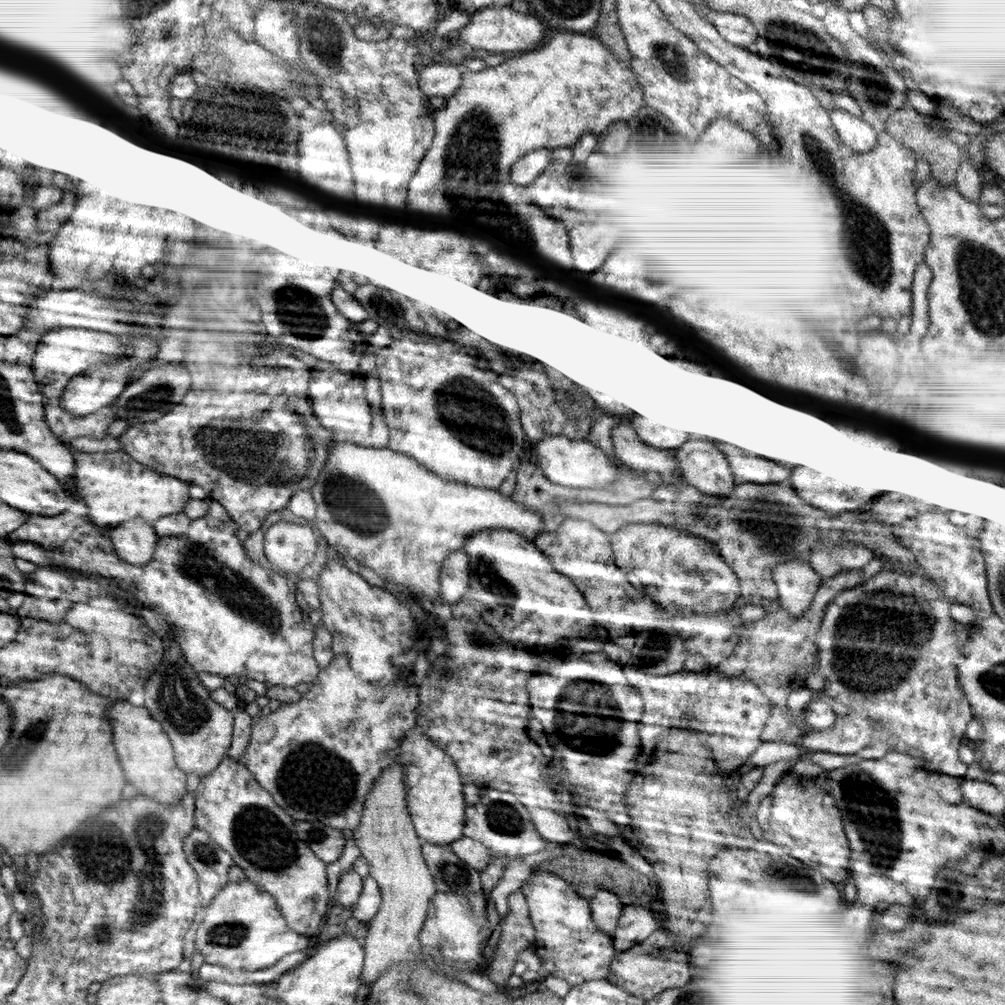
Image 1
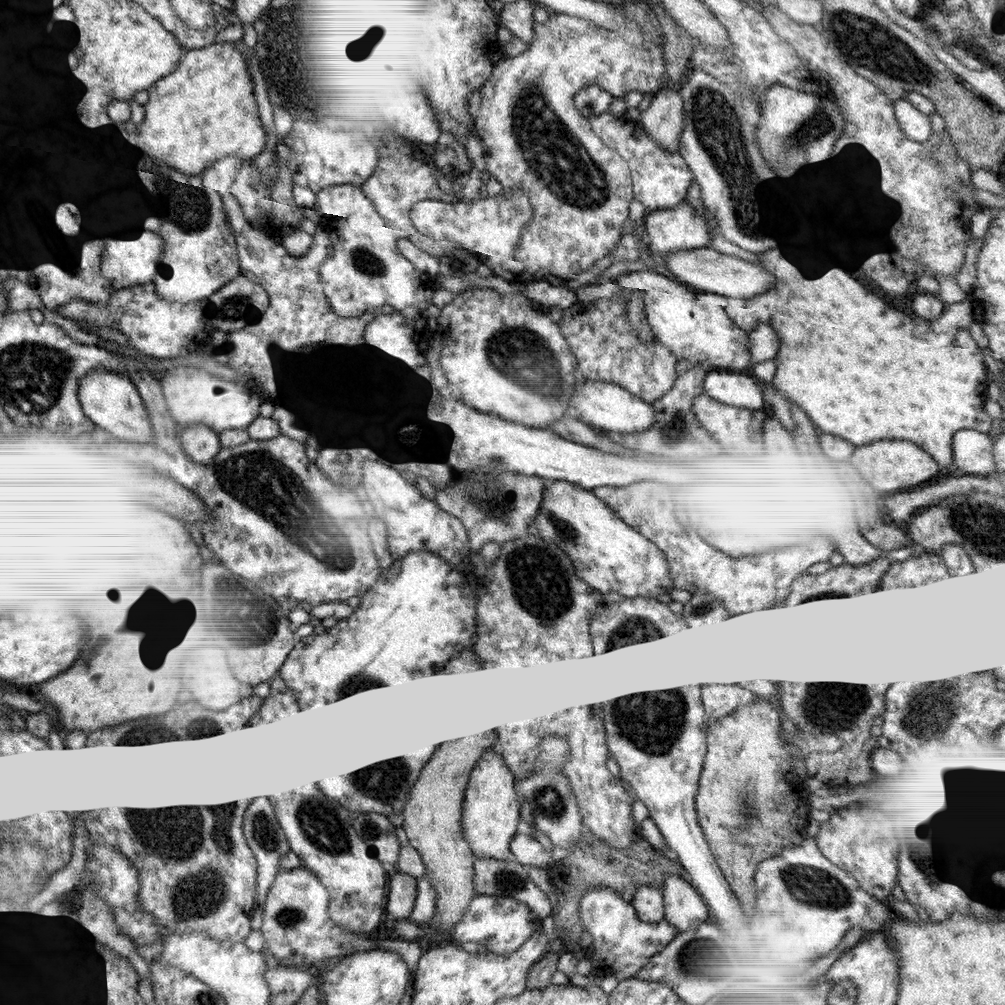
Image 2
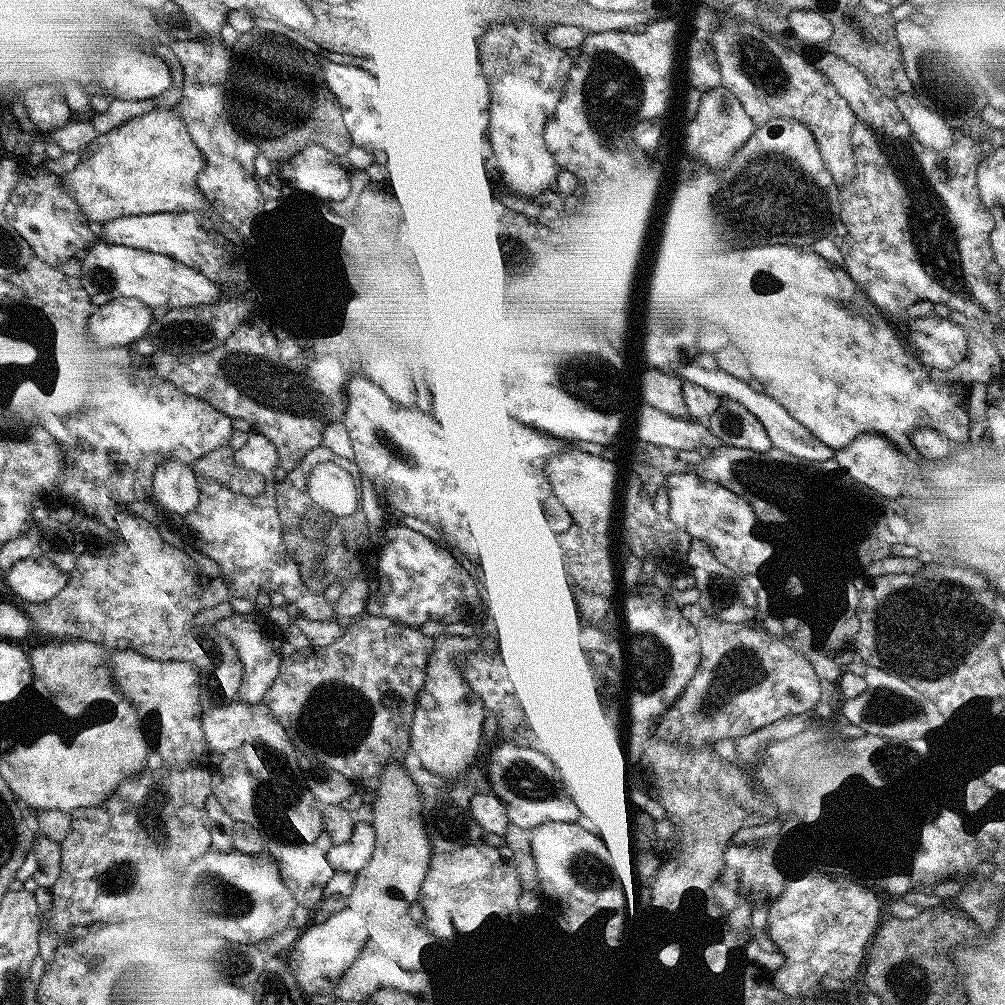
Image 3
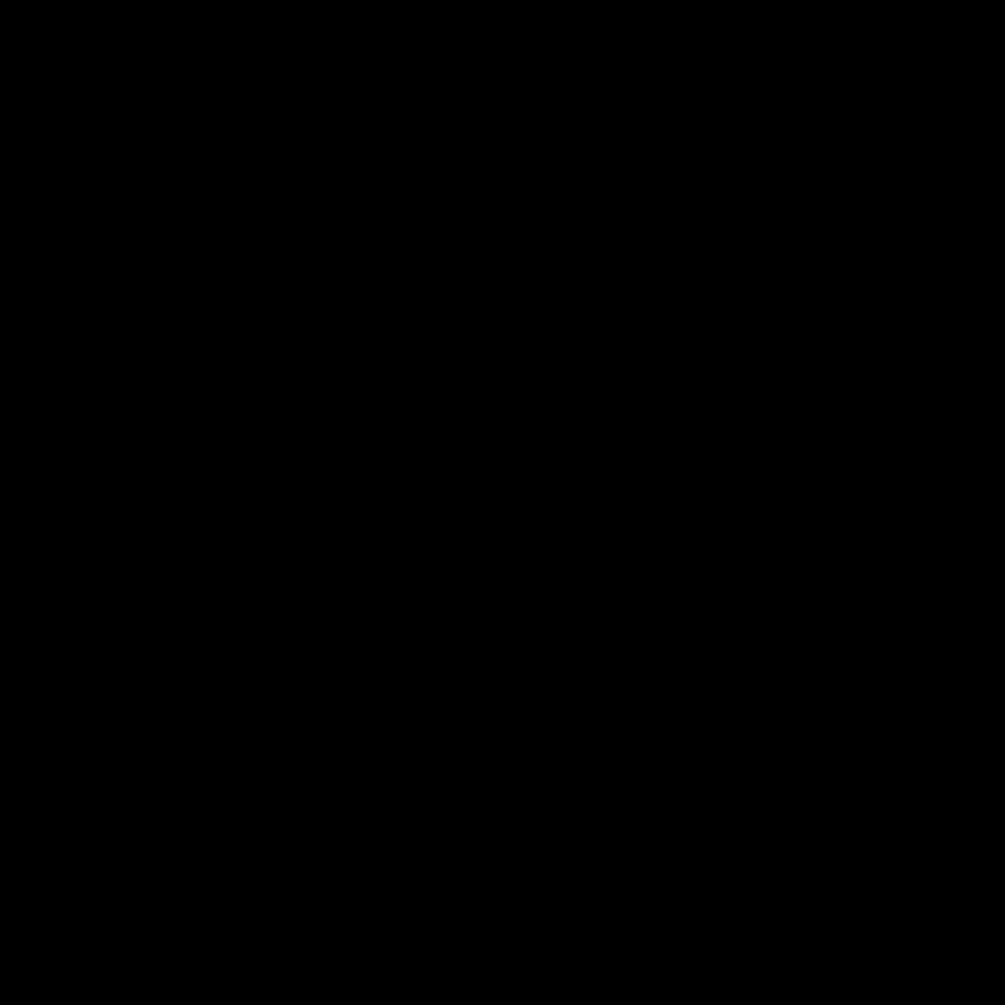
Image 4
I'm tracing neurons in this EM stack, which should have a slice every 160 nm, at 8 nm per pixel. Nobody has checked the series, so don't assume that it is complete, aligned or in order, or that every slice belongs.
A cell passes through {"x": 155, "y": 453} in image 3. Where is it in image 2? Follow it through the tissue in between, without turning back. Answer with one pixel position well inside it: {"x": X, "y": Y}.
{"x": 194, "y": 397}

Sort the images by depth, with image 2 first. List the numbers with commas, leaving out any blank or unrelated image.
2, 1, 3

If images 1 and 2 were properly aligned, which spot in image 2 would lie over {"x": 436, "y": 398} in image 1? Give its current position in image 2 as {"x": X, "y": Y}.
{"x": 501, "y": 350}

